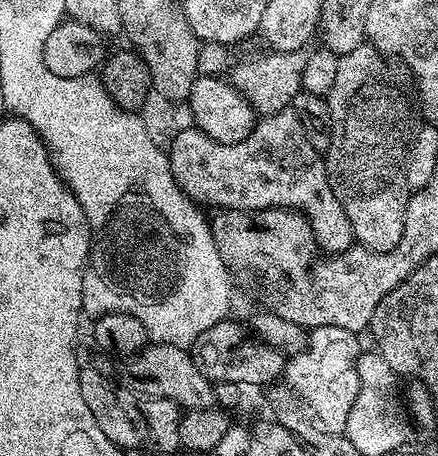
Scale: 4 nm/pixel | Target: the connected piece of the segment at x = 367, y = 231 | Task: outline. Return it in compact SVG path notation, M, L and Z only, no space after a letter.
M363 43L360 47L356 47L356 51L348 51L348 55L339 57L336 63L336 80L332 82L332 91L325 97L328 103L328 111L332 115L332 143L324 155L328 187L332 187L332 195L336 195L336 200L340 203L340 207L344 207L344 215L348 215L348 223L352 223L355 242L363 245L366 249L380 251L381 253L392 251L392 247L396 247L396 243L400 243L400 235L404 235L404 215L406 214L406 205L410 201L412 192L406 182L406 155L408 146L414 140L416 132L416 124L414 125L414 113L416 117L415 98L412 96L412 93L412 98L410 98L410 93L406 90L405 83L398 78L397 71L390 65L393 64L383 57L373 45Z

